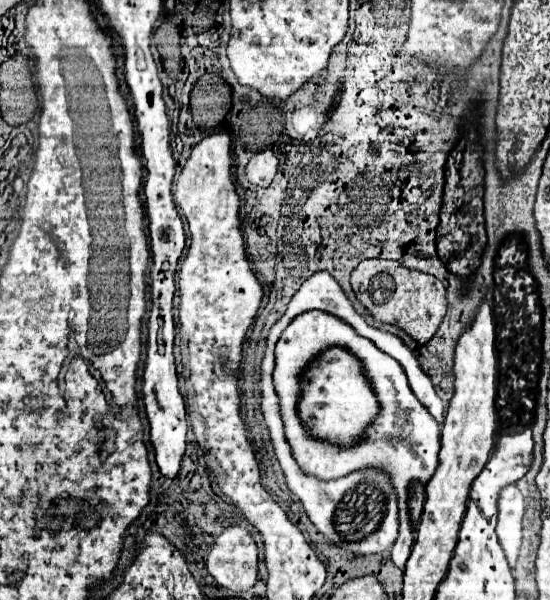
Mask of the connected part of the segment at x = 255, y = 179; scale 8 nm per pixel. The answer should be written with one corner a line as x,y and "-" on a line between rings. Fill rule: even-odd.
266,149
256,152
249,164
245,166
245,178
261,188
267,188
277,172
277,158
271,150

